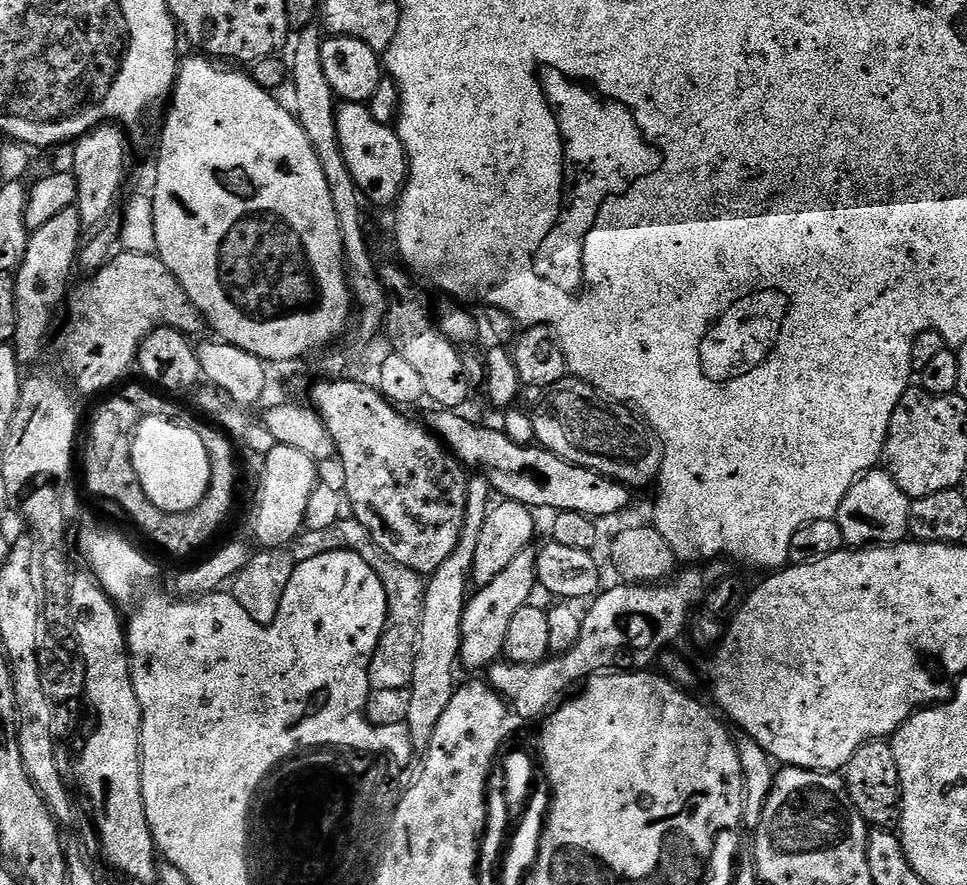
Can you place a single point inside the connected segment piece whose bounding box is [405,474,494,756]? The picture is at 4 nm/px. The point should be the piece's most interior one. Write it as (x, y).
(446, 592)

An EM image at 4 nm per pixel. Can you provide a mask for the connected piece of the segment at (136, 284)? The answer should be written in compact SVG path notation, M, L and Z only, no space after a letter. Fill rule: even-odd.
M117 251L108 263L87 277L85 284L77 283L71 289L66 304L68 325L64 328L64 364L72 375L71 383L81 388L86 395L104 392L111 384L116 384L128 372L128 367L137 363L142 342L156 328L173 328L185 334L193 334L202 328L202 317L190 302L186 290L174 278L174 274L153 254L130 254Z

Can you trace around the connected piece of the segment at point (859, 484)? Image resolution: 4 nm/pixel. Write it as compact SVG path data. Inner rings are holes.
M883 470L865 472L859 480L850 486L842 506L838 506L834 519L844 535L848 546L883 546L899 544L909 535L910 498Z

